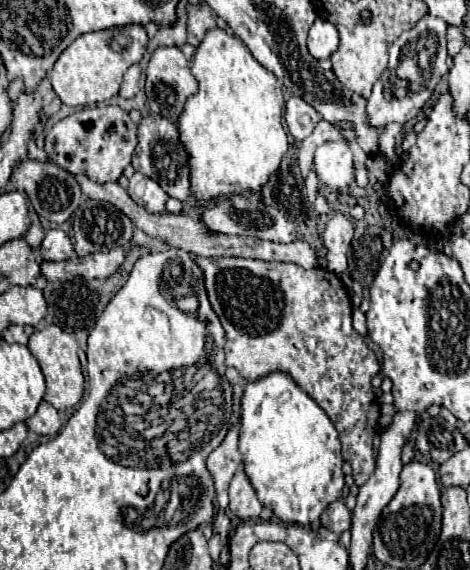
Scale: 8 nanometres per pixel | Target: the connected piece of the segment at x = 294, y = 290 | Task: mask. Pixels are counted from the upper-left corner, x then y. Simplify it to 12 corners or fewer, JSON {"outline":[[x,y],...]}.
{"outline":[[197,257],[225,365],[281,371],[375,471],[375,353],[327,269]]}

